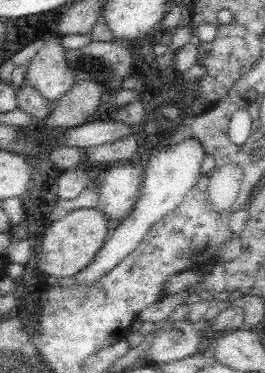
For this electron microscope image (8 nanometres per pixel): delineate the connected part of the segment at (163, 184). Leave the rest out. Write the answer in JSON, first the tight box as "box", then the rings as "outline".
{"box":[73,136,204,286],"outline":[[[194,136],[192,139],[178,141],[174,147],[152,147],[146,163],[146,179],[141,185],[141,196],[132,213],[112,229],[100,251],[94,259],[78,271],[73,278],[78,280],[76,286],[87,286],[101,278],[107,271],[114,269],[128,254],[131,254],[148,233],[148,230],[162,219],[164,215],[176,209],[186,195],[196,188],[200,176],[200,165],[204,159],[204,146]]]}

